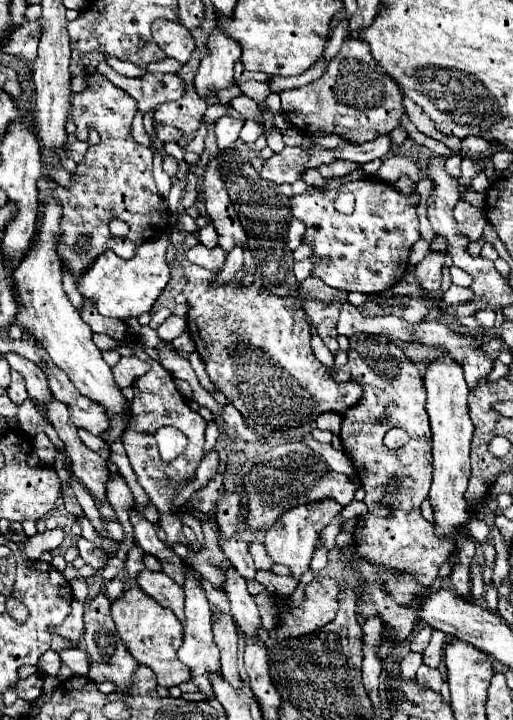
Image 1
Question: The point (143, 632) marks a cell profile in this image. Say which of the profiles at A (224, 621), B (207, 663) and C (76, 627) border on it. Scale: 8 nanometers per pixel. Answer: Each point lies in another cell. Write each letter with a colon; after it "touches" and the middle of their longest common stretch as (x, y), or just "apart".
A: apart
B: touches (177, 655)
C: apart

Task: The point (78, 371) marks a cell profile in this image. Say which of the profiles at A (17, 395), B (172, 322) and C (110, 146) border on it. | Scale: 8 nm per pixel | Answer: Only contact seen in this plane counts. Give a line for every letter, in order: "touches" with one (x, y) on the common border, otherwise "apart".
A: apart
B: apart
C: touches (60, 225)

